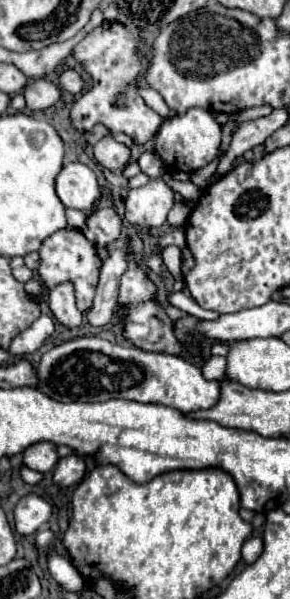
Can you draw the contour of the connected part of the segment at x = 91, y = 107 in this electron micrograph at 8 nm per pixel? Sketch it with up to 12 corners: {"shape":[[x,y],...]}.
{"shape":[[102,22],[72,50],[92,80],[76,130],[144,144],[160,114],[138,94],[140,30]]}

